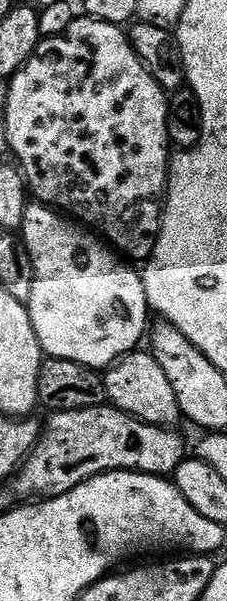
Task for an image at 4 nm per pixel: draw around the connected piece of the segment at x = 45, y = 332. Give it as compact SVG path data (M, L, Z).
M32 201L25 208L21 241L31 257L33 278L33 292L25 305L31 313L33 332L47 358L73 360L91 370L103 372L126 354L132 353L142 338L144 341L149 330L149 307L143 275L134 265L124 261L94 233L88 232L70 217L43 205L42 202Z

